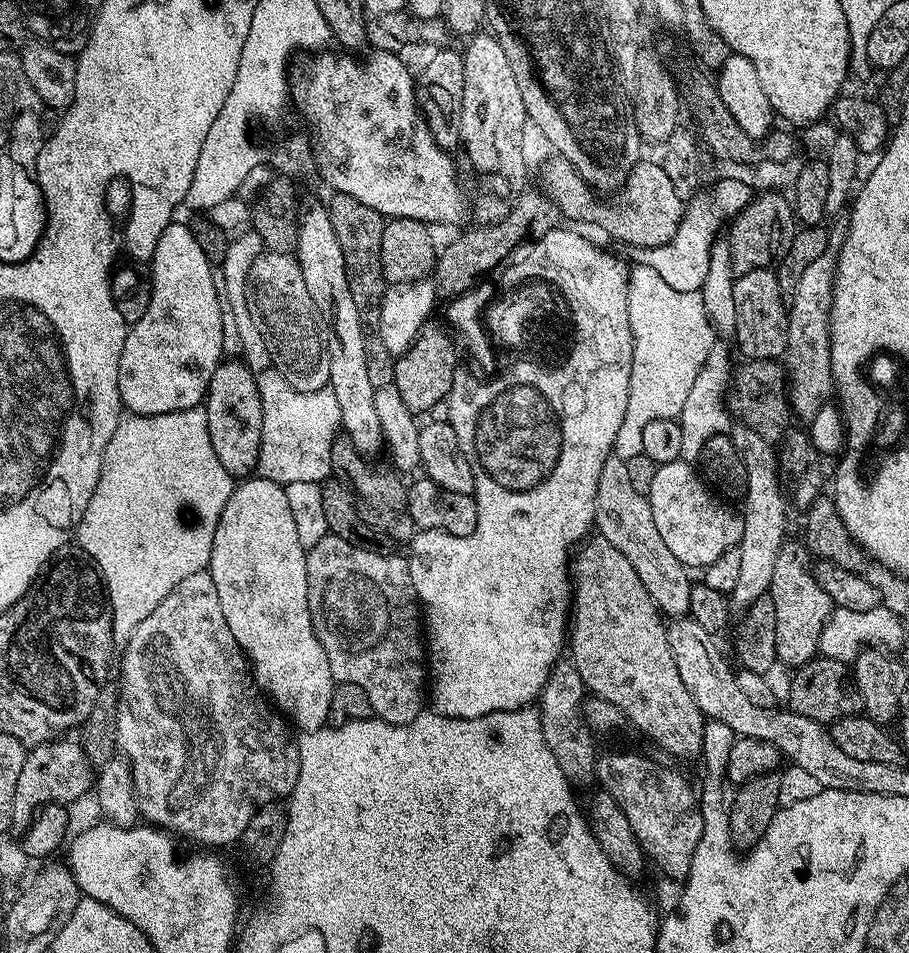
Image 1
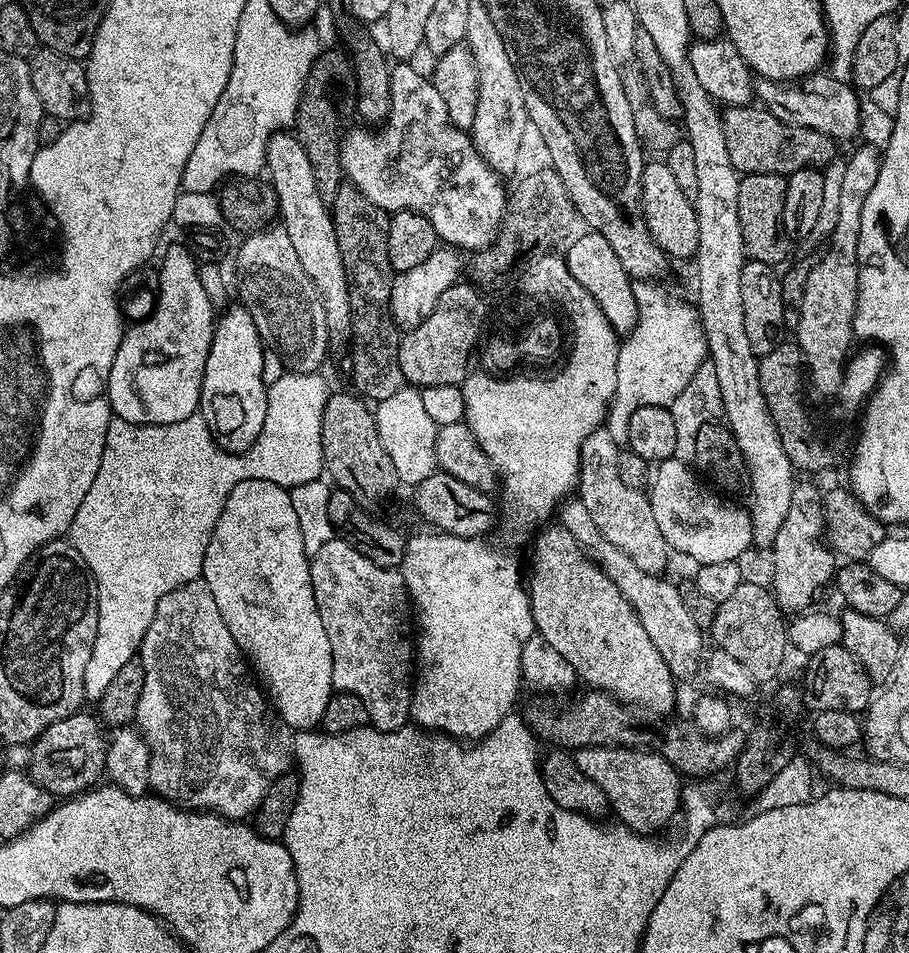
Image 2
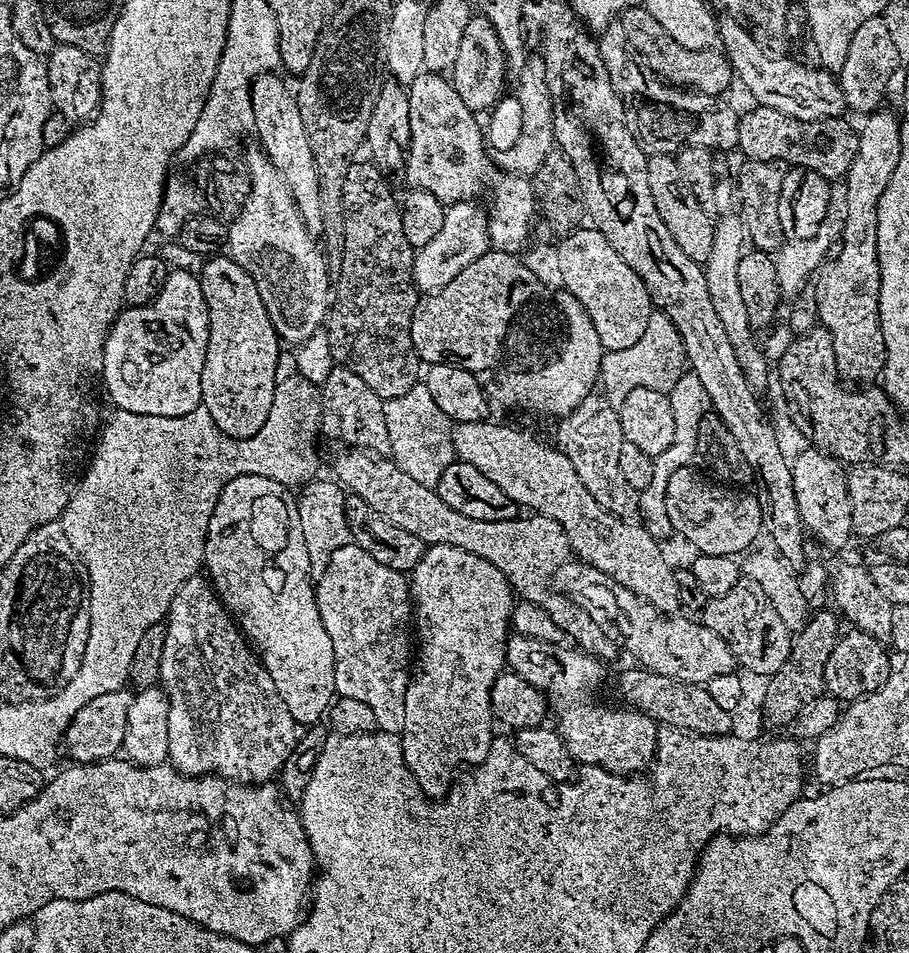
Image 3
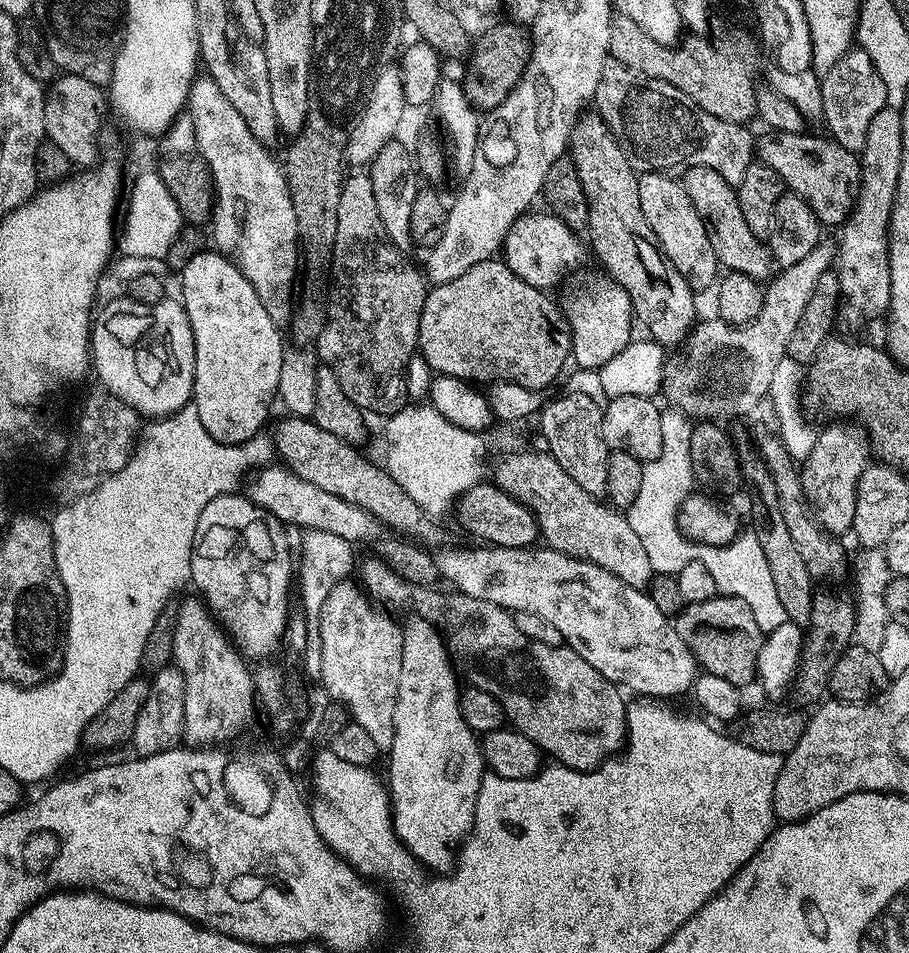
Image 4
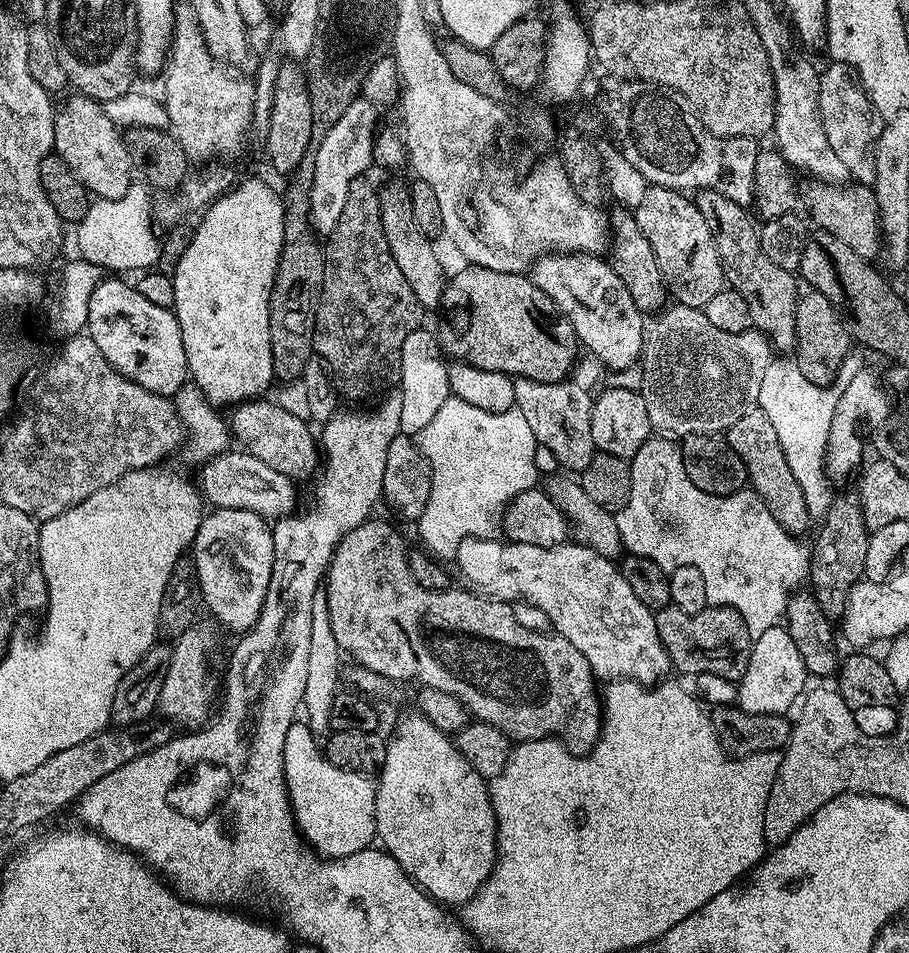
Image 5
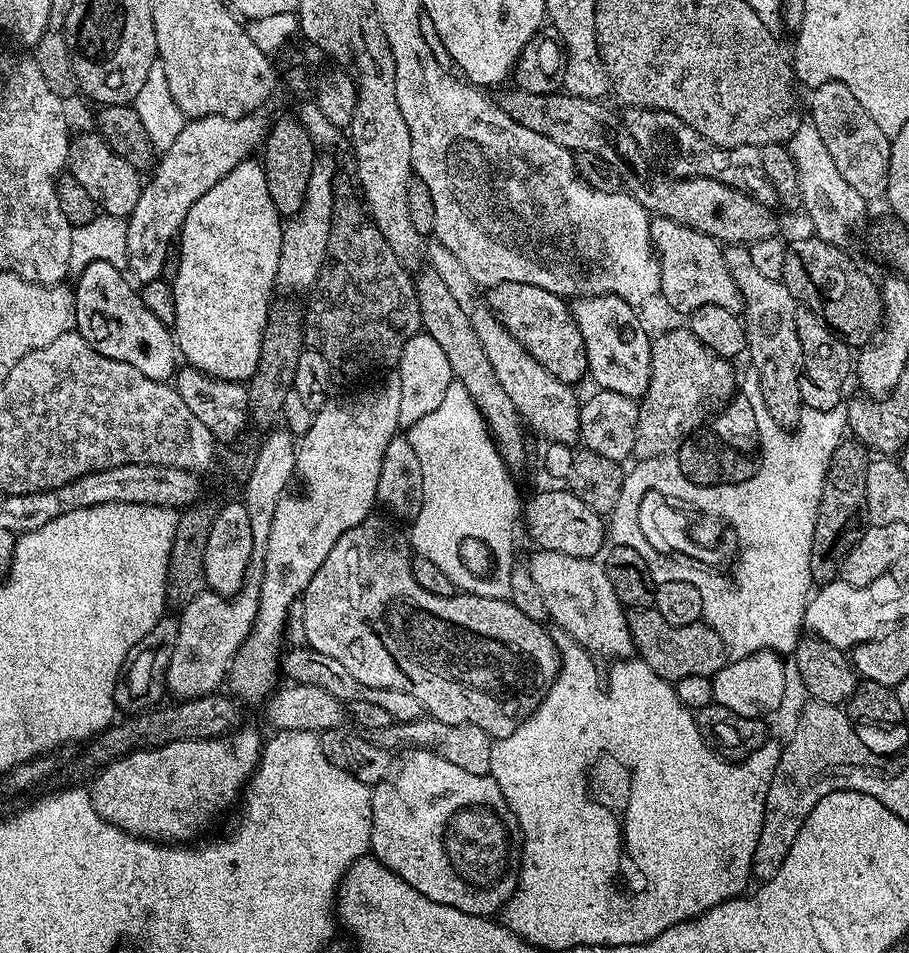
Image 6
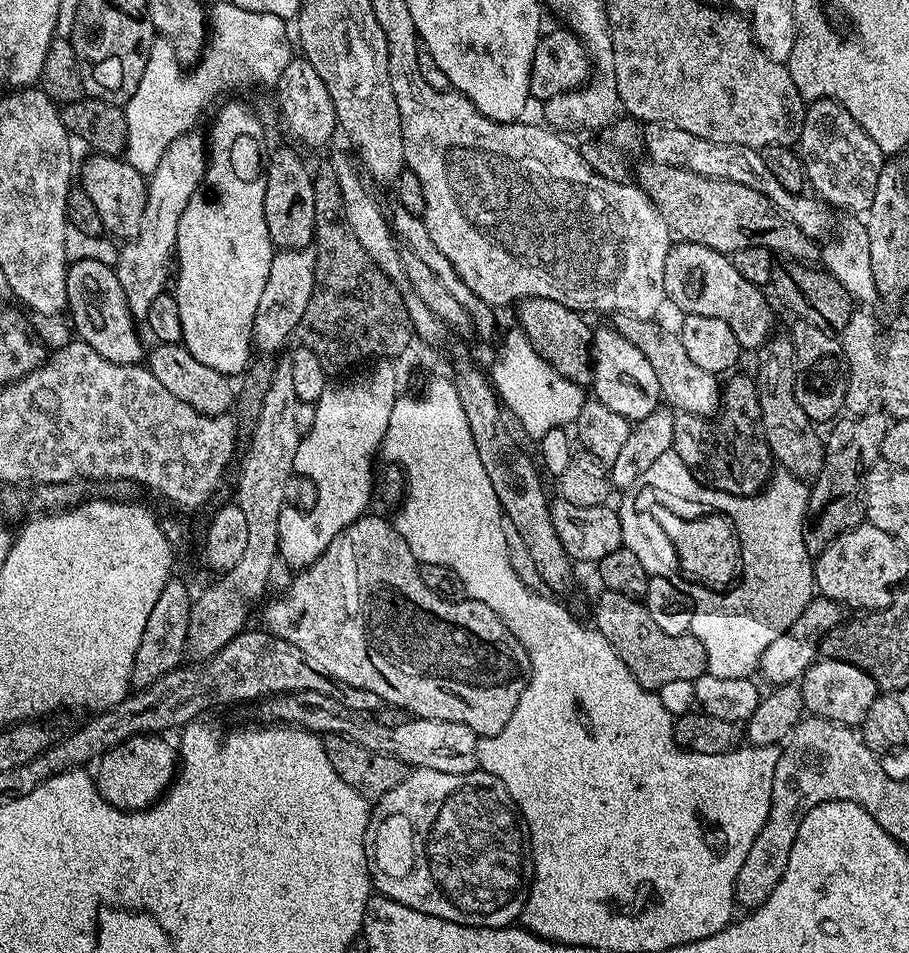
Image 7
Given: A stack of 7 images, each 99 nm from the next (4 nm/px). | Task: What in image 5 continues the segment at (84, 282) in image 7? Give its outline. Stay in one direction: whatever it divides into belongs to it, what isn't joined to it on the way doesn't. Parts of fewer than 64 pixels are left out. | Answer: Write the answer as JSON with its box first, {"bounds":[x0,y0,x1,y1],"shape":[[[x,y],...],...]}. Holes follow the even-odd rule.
{"bounds":[86,278,189,397],"shape":[[[108,278],[95,285],[86,309],[86,332],[102,350],[106,362],[127,380],[159,396],[175,397],[189,379],[186,350],[182,346],[182,330],[172,308],[154,306],[138,294],[131,283]]]}

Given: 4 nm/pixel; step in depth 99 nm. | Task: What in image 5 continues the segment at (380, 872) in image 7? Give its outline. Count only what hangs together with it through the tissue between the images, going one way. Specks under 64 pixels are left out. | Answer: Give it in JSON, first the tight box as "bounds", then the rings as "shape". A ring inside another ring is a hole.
{"bounds":[376,714,496,906],"shape":[[[423,714],[415,715],[402,717],[397,722],[392,737],[389,735],[386,740],[388,745],[386,762],[380,767],[376,784],[376,834],[384,851],[394,857],[398,866],[402,866],[402,870],[406,870],[409,878],[419,888],[424,889],[433,900],[444,906],[453,906],[452,904],[463,906],[479,894],[480,887],[488,881],[492,867],[496,864],[496,815],[492,809],[492,799],[488,797],[488,784],[484,777],[479,776],[472,769],[470,762],[466,762],[466,758],[462,758],[453,737],[449,733],[443,732],[438,726],[431,724]]]}

